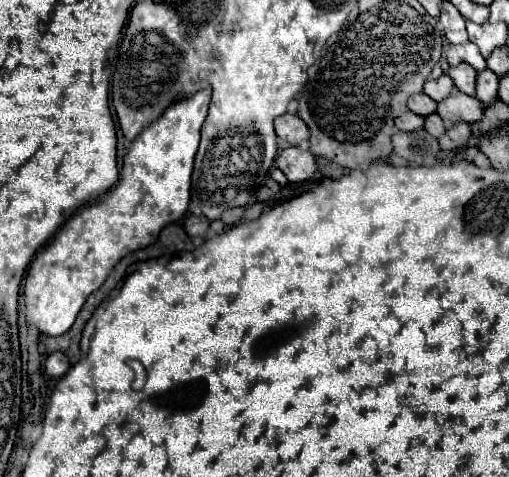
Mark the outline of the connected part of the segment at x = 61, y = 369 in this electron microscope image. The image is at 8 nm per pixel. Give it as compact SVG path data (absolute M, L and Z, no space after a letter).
M61 351L51 353L51 355L47 357L47 361L45 361L45 373L47 373L49 377L53 377L53 379L63 377L63 375L67 373L67 369L69 369L69 361L67 361L67 355L61 353Z

